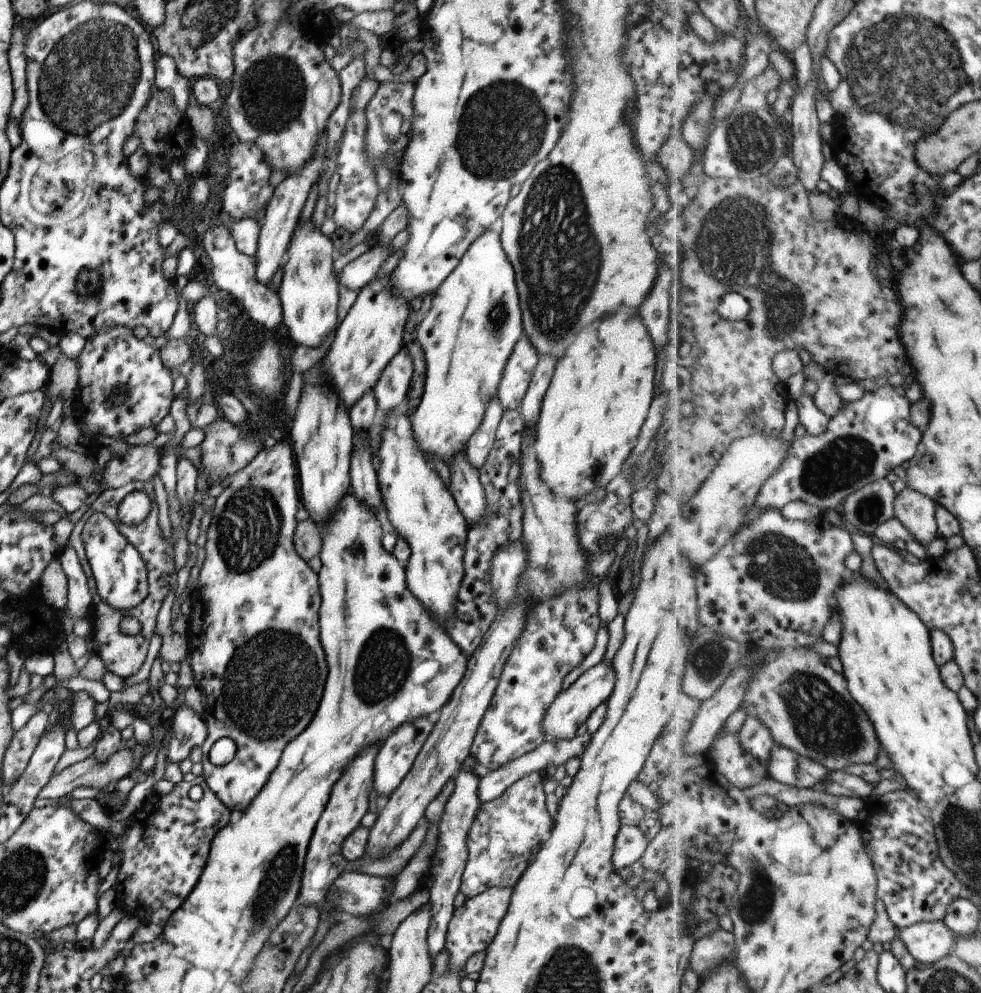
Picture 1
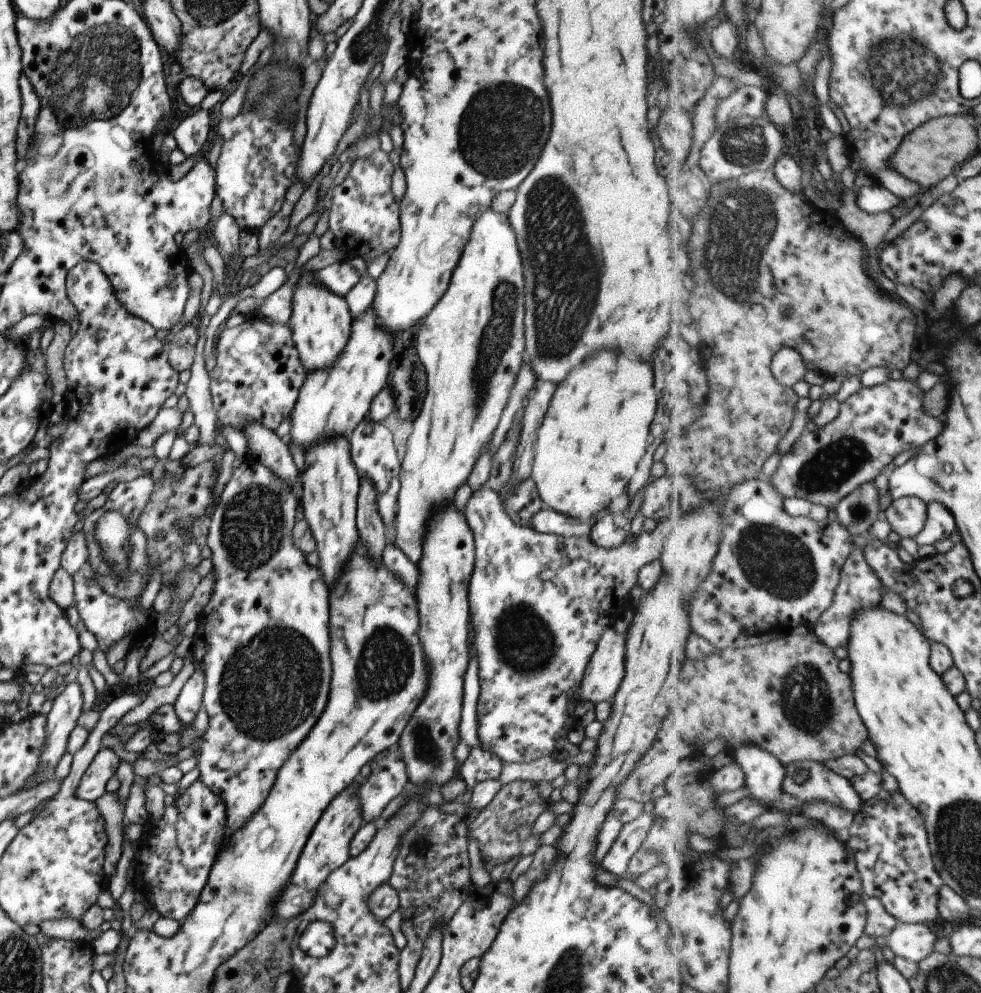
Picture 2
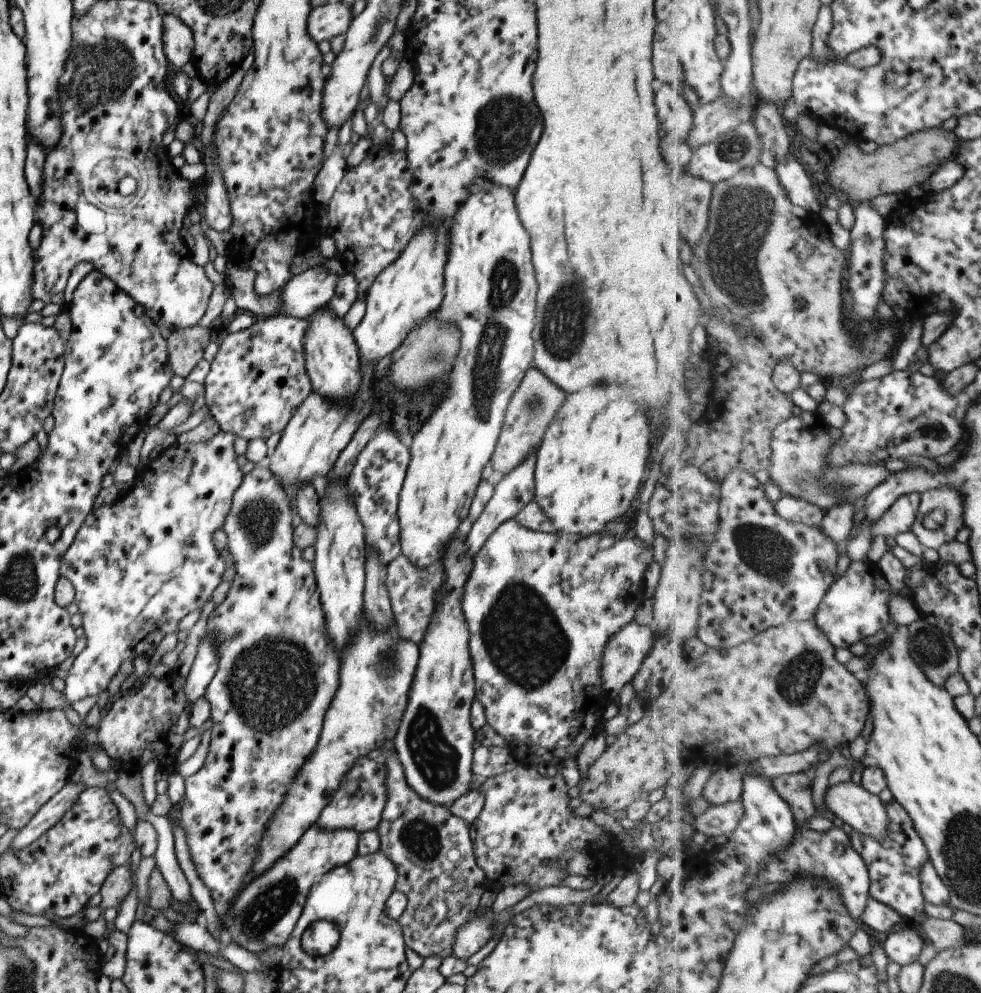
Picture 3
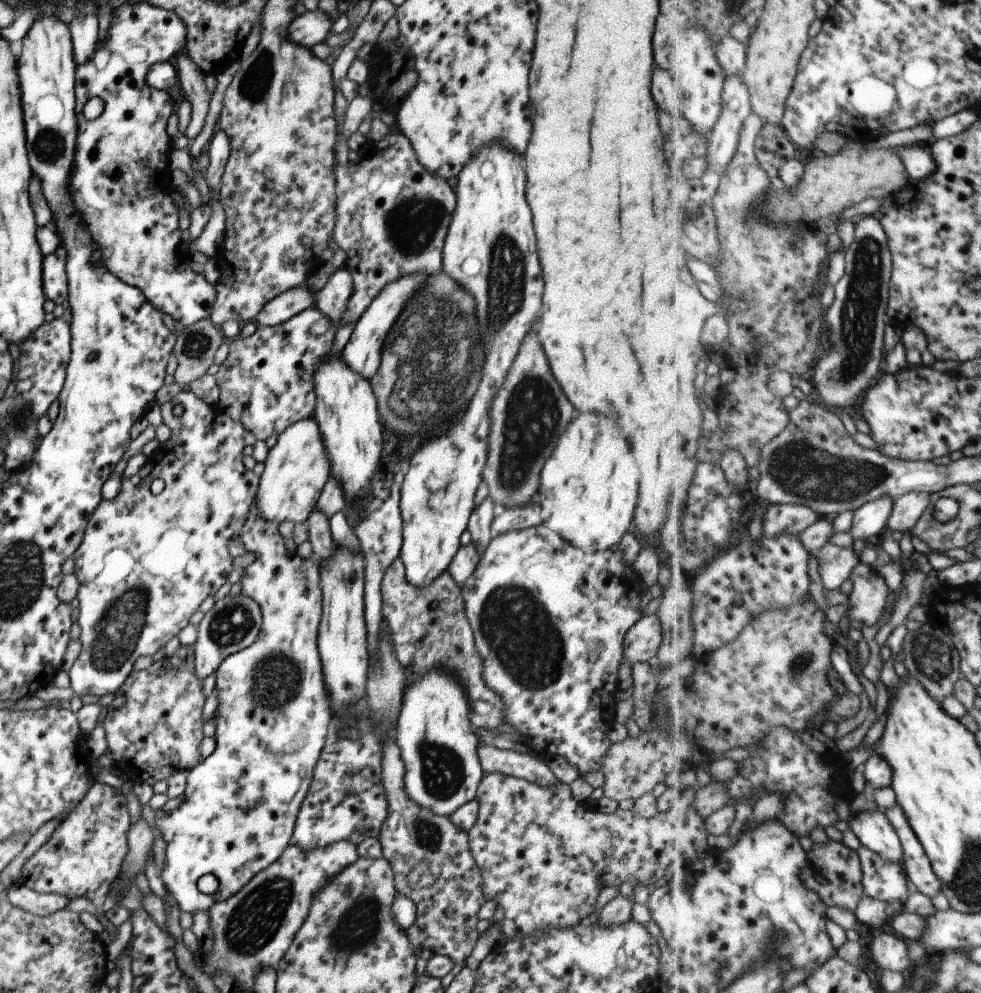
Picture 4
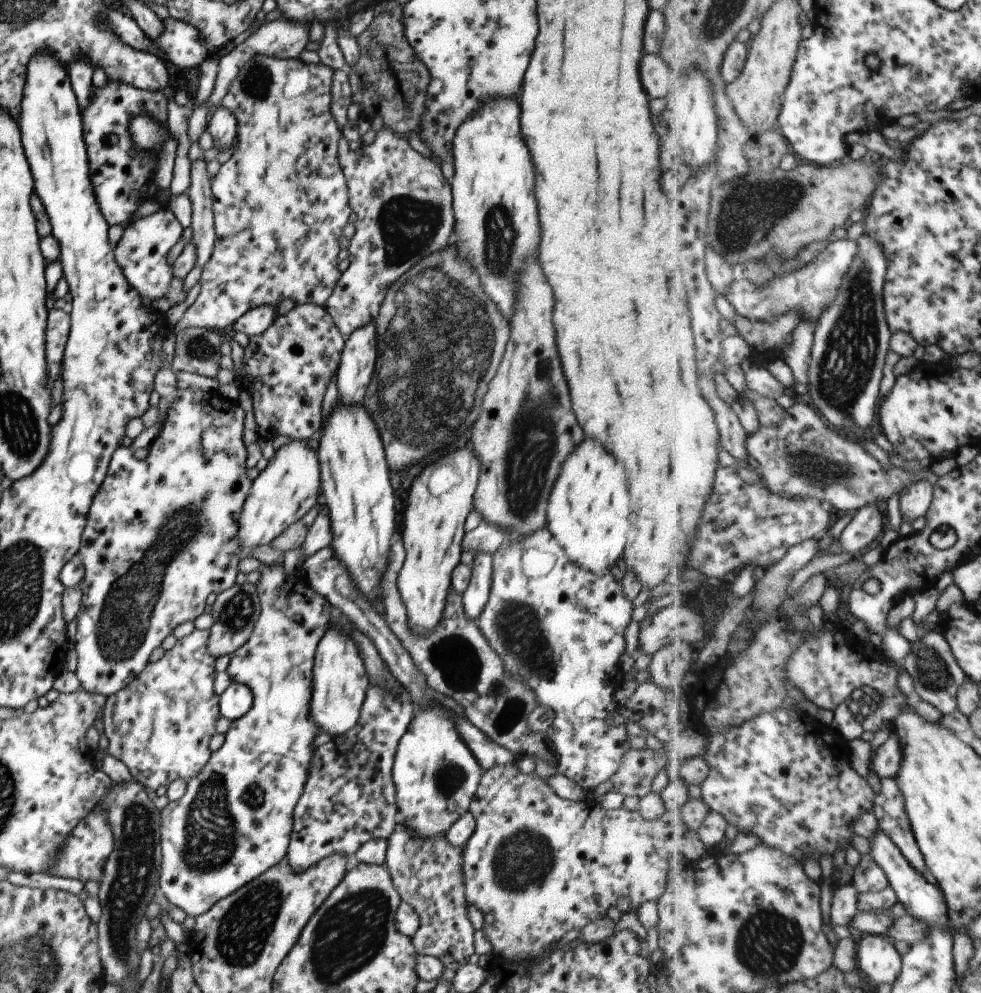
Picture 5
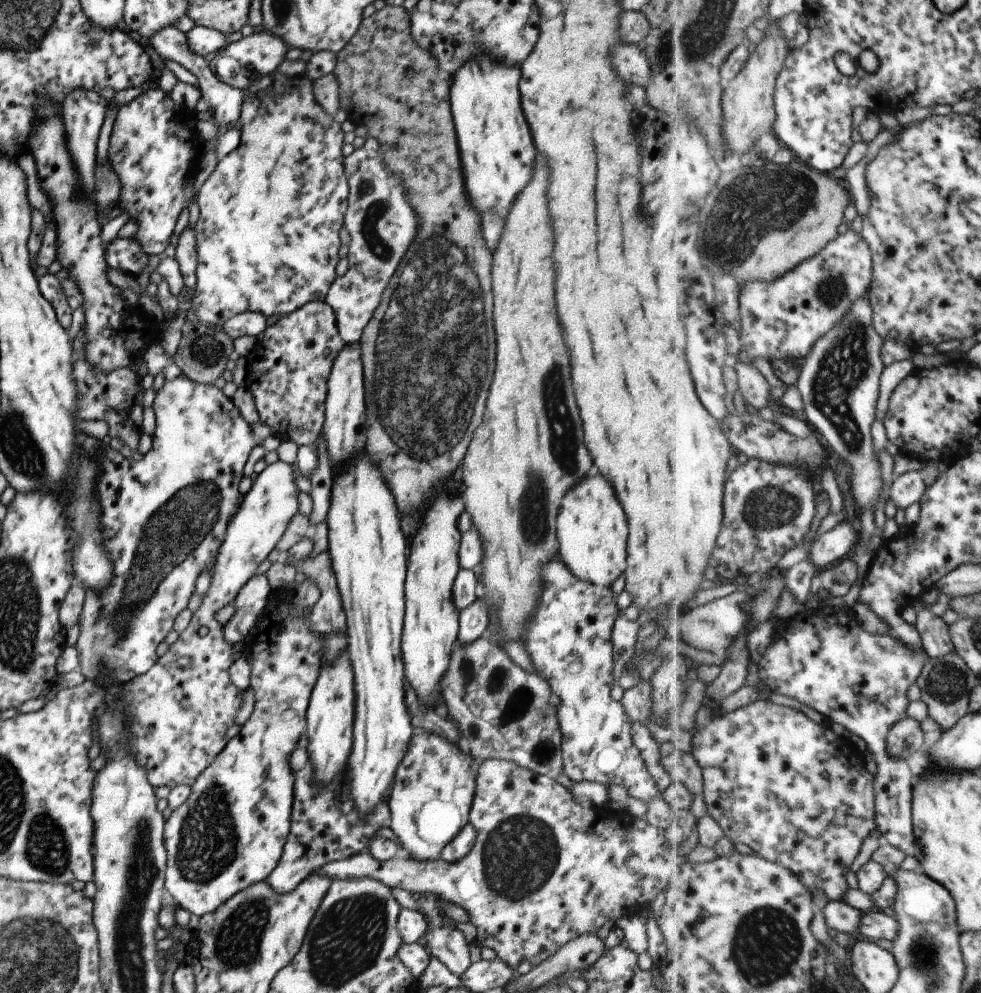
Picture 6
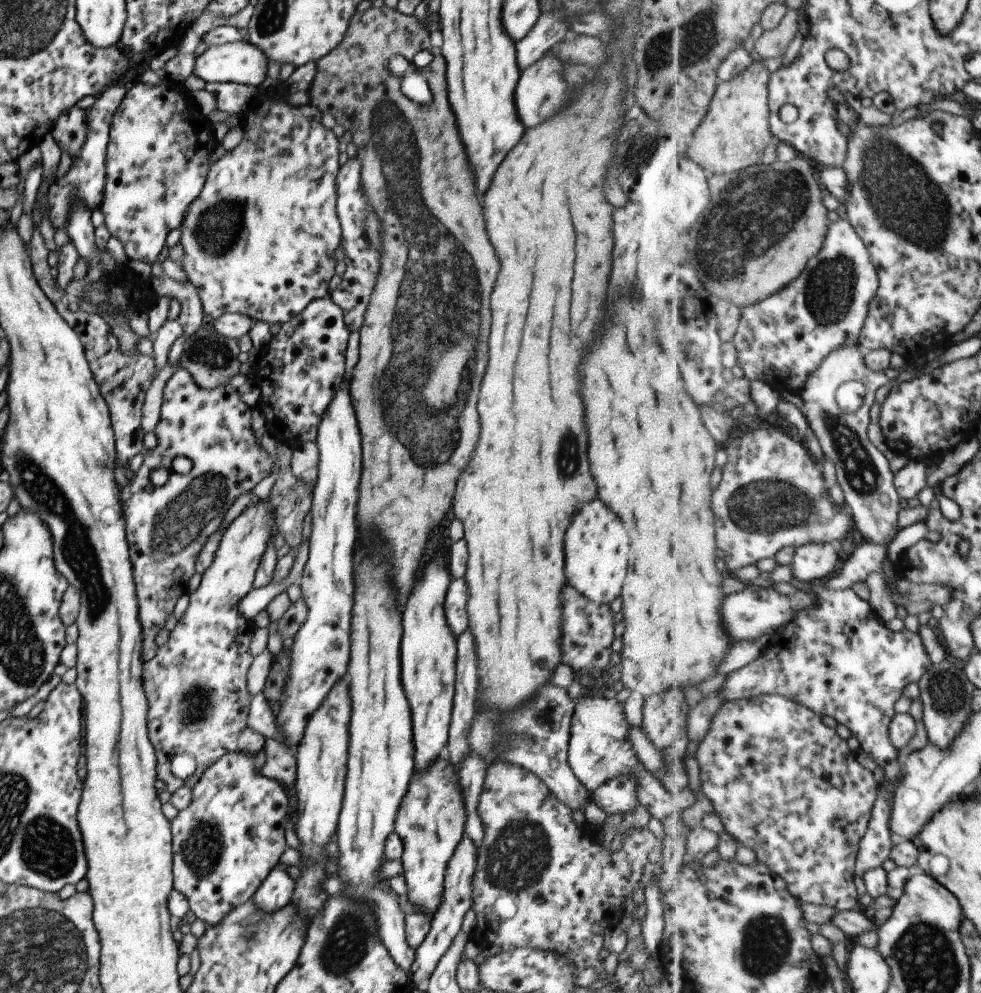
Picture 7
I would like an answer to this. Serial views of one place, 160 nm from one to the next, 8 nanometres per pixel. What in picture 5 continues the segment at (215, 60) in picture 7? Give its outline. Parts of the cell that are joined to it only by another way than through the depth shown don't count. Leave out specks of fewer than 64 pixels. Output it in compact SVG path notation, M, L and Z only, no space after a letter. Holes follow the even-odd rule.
M280 17L276 20L263 23L257 31L251 33L244 41L234 46L229 53L221 56L217 60L216 77L210 95L207 97L206 101L202 102L190 114L187 119L186 131L189 142L196 142L199 135L203 132L206 127L209 112L213 107L220 105L222 97L226 94L230 82L236 76L240 66L255 55L267 55L280 59L298 58L299 53L305 48L305 44L307 44L309 38L308 28L309 24L305 26L300 22L290 21L289 19Z

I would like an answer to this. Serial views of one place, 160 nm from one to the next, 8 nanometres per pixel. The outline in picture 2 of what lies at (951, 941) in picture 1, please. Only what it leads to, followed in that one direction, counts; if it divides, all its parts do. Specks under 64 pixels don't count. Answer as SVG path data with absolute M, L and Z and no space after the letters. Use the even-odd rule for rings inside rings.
M899 921L891 933L888 944L895 955L919 964L935 952L937 941L935 932L924 923Z

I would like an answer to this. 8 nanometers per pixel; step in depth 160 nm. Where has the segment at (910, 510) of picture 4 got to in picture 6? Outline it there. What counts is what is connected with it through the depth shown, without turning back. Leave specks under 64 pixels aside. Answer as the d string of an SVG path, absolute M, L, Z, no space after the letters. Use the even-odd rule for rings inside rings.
M909 471L894 478L890 488L890 500L896 508L907 510L911 504L920 502L927 490L927 484L923 482L923 471Z

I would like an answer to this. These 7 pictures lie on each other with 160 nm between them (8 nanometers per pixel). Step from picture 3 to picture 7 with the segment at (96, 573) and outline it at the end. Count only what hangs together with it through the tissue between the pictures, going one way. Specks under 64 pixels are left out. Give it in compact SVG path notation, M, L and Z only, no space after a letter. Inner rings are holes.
M181 367L175 368L166 380L162 390L160 415L157 426L153 429L156 445L143 457L137 472L123 487L119 487L119 500L125 502L123 520L125 536L131 562L131 578L135 582L137 620L140 626L140 656L143 662L155 656L157 647L155 636L163 627L165 618L172 613L177 598L187 592L187 582L193 576L193 563L199 550L207 542L210 534L218 528L225 512L232 502L244 492L249 492L263 477L269 475L274 464L260 447L259 441L253 438L249 413L251 408L240 399L237 391L229 384L217 385L204 389L195 384L189 373ZM185 456L191 462L189 472L181 475L171 470L171 459ZM163 466L168 470L168 479L161 487L149 481L149 474L155 468Z

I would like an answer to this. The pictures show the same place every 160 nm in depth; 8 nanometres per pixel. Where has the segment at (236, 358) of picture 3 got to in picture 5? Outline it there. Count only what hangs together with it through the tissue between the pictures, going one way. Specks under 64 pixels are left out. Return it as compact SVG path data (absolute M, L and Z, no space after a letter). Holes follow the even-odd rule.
M313 303L295 305L287 313L279 315L261 334L248 338L242 363L238 366L238 371L233 372L233 382L239 391L249 393L254 422L261 435L267 439L281 435L288 439L307 441L318 434L325 387L333 379L331 374L339 364L344 339L325 308Z

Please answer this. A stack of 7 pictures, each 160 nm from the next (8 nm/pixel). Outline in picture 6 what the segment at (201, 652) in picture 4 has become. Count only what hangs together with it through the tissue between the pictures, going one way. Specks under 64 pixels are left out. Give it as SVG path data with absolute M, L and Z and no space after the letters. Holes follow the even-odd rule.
M265 575L251 576L239 587L232 600L234 611L229 620L223 622L222 639L233 646L242 642L255 624L257 614L263 610L271 594Z

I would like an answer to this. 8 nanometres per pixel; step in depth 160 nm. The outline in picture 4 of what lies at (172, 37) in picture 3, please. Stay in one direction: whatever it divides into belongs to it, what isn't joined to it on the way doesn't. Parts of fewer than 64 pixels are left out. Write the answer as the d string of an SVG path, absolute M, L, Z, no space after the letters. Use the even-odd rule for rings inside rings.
M179 51L173 60L179 86L181 86L190 109L187 133L194 134L201 130L211 95L207 93L200 68L186 55Z

